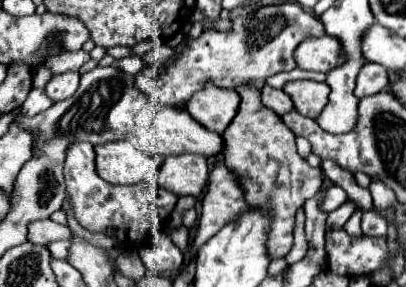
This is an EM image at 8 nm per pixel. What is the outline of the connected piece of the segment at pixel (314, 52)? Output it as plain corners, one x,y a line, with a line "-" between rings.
330,36
308,38
306,42
302,42
296,48
294,60
296,60
298,68
302,68
302,70
328,72
342,62
340,42
336,38
330,38

